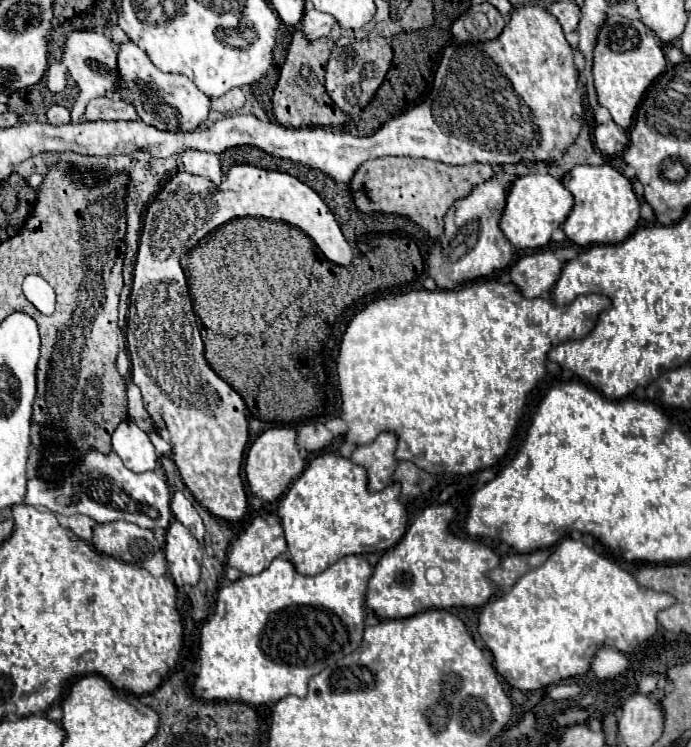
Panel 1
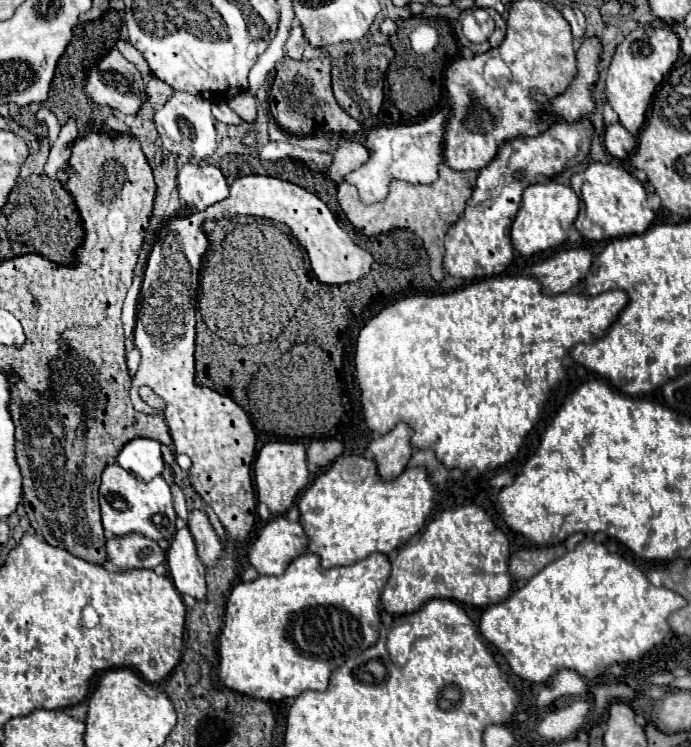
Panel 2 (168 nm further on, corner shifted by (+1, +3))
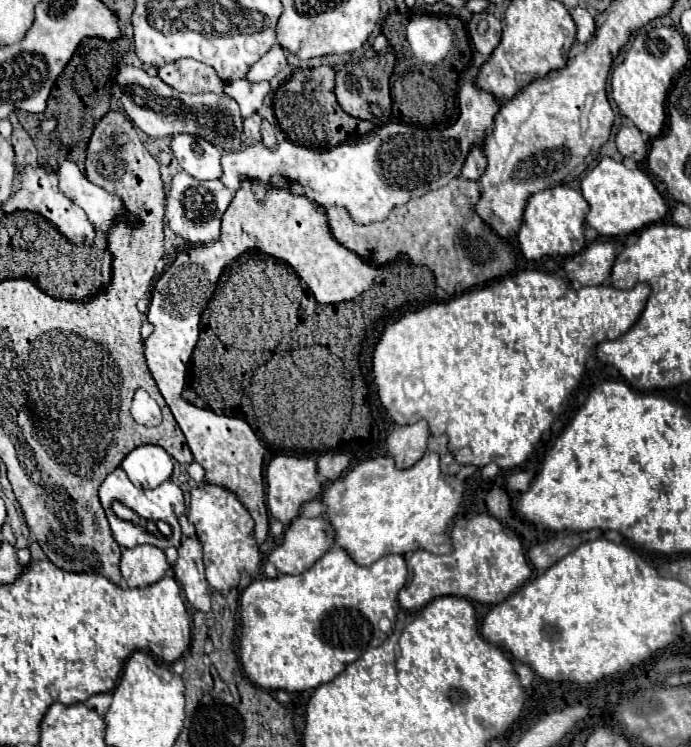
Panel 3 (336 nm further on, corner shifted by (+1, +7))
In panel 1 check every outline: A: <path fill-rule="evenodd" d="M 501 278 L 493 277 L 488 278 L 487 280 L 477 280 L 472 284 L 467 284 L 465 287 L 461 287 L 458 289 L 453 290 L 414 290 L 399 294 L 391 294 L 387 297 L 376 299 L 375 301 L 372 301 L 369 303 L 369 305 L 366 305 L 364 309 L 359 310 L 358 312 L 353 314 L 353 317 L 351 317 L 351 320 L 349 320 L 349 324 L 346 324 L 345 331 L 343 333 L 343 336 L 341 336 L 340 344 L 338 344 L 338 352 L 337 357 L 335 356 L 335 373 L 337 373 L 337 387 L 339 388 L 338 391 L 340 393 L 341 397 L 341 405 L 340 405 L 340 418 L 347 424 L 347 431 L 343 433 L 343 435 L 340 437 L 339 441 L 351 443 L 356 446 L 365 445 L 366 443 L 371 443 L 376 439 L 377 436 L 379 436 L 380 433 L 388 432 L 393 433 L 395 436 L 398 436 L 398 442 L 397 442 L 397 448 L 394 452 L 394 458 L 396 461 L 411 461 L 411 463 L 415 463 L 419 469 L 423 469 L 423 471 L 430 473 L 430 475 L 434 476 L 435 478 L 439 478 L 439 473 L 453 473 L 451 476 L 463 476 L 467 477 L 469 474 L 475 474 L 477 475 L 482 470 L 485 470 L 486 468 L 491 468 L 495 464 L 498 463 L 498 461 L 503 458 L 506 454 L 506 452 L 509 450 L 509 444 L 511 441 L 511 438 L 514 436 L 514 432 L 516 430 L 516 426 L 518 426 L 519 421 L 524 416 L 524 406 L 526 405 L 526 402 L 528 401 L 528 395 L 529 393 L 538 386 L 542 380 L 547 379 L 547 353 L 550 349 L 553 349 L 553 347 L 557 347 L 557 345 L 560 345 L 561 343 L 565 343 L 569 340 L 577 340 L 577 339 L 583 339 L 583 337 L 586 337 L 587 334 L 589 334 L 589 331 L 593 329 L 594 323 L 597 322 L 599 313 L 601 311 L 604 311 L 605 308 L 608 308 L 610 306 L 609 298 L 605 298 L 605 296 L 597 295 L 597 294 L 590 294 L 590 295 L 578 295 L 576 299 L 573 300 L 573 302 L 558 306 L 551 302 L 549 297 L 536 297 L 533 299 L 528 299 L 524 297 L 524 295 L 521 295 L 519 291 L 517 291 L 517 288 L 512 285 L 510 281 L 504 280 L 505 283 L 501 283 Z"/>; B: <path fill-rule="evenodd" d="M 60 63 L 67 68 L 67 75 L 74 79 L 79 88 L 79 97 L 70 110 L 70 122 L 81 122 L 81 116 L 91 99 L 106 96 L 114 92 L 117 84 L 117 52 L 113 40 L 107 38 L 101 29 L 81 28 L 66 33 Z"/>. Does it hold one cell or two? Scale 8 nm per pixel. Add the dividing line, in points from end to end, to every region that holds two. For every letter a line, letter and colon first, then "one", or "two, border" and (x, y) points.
A: one
B: one

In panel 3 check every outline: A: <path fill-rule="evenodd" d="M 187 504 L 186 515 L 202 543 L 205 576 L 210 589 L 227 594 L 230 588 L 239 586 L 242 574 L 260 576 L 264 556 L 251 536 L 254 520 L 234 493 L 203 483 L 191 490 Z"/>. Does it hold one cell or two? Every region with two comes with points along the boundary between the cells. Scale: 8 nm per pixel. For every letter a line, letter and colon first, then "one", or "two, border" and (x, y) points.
A: one

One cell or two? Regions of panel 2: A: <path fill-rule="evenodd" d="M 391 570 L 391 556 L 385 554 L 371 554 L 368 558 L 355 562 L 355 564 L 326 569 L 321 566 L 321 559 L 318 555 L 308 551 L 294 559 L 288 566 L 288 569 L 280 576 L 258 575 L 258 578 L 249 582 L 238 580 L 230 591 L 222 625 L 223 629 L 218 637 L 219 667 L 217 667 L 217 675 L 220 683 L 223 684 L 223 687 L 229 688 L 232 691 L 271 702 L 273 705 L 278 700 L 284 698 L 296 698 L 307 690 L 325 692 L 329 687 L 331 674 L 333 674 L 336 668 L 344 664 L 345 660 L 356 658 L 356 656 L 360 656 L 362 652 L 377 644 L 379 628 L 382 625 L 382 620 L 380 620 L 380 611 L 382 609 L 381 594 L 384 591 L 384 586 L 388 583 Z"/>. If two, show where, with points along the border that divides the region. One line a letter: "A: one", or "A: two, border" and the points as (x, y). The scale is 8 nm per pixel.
A: one

